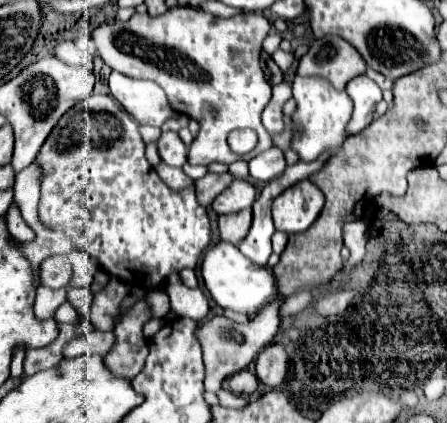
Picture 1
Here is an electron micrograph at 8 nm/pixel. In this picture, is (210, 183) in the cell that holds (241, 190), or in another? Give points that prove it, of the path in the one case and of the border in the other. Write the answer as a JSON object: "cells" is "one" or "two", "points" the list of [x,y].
{"cells":"two","points":[[211,205],[214,202],[214,199],[216,199],[216,197],[220,195],[220,193],[223,193],[228,187],[230,187],[230,185],[237,178]]}

